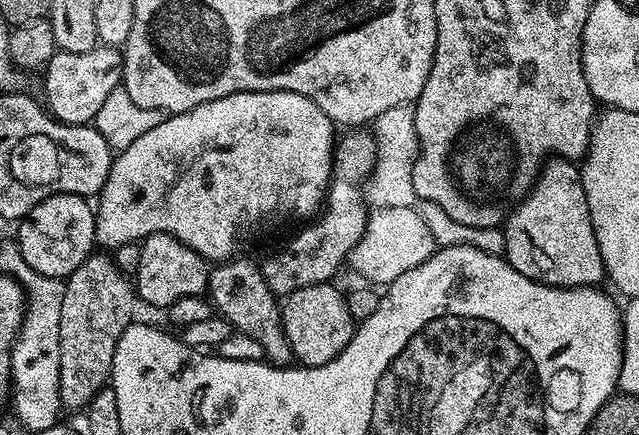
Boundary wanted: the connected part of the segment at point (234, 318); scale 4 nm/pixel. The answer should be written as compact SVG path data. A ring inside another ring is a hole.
M232 257L216 262L207 276L206 294L214 310L231 323L235 331L245 333L257 341L263 350L263 359L274 367L286 367L292 362L291 346L285 337L280 300L269 289L267 279L258 262Z

